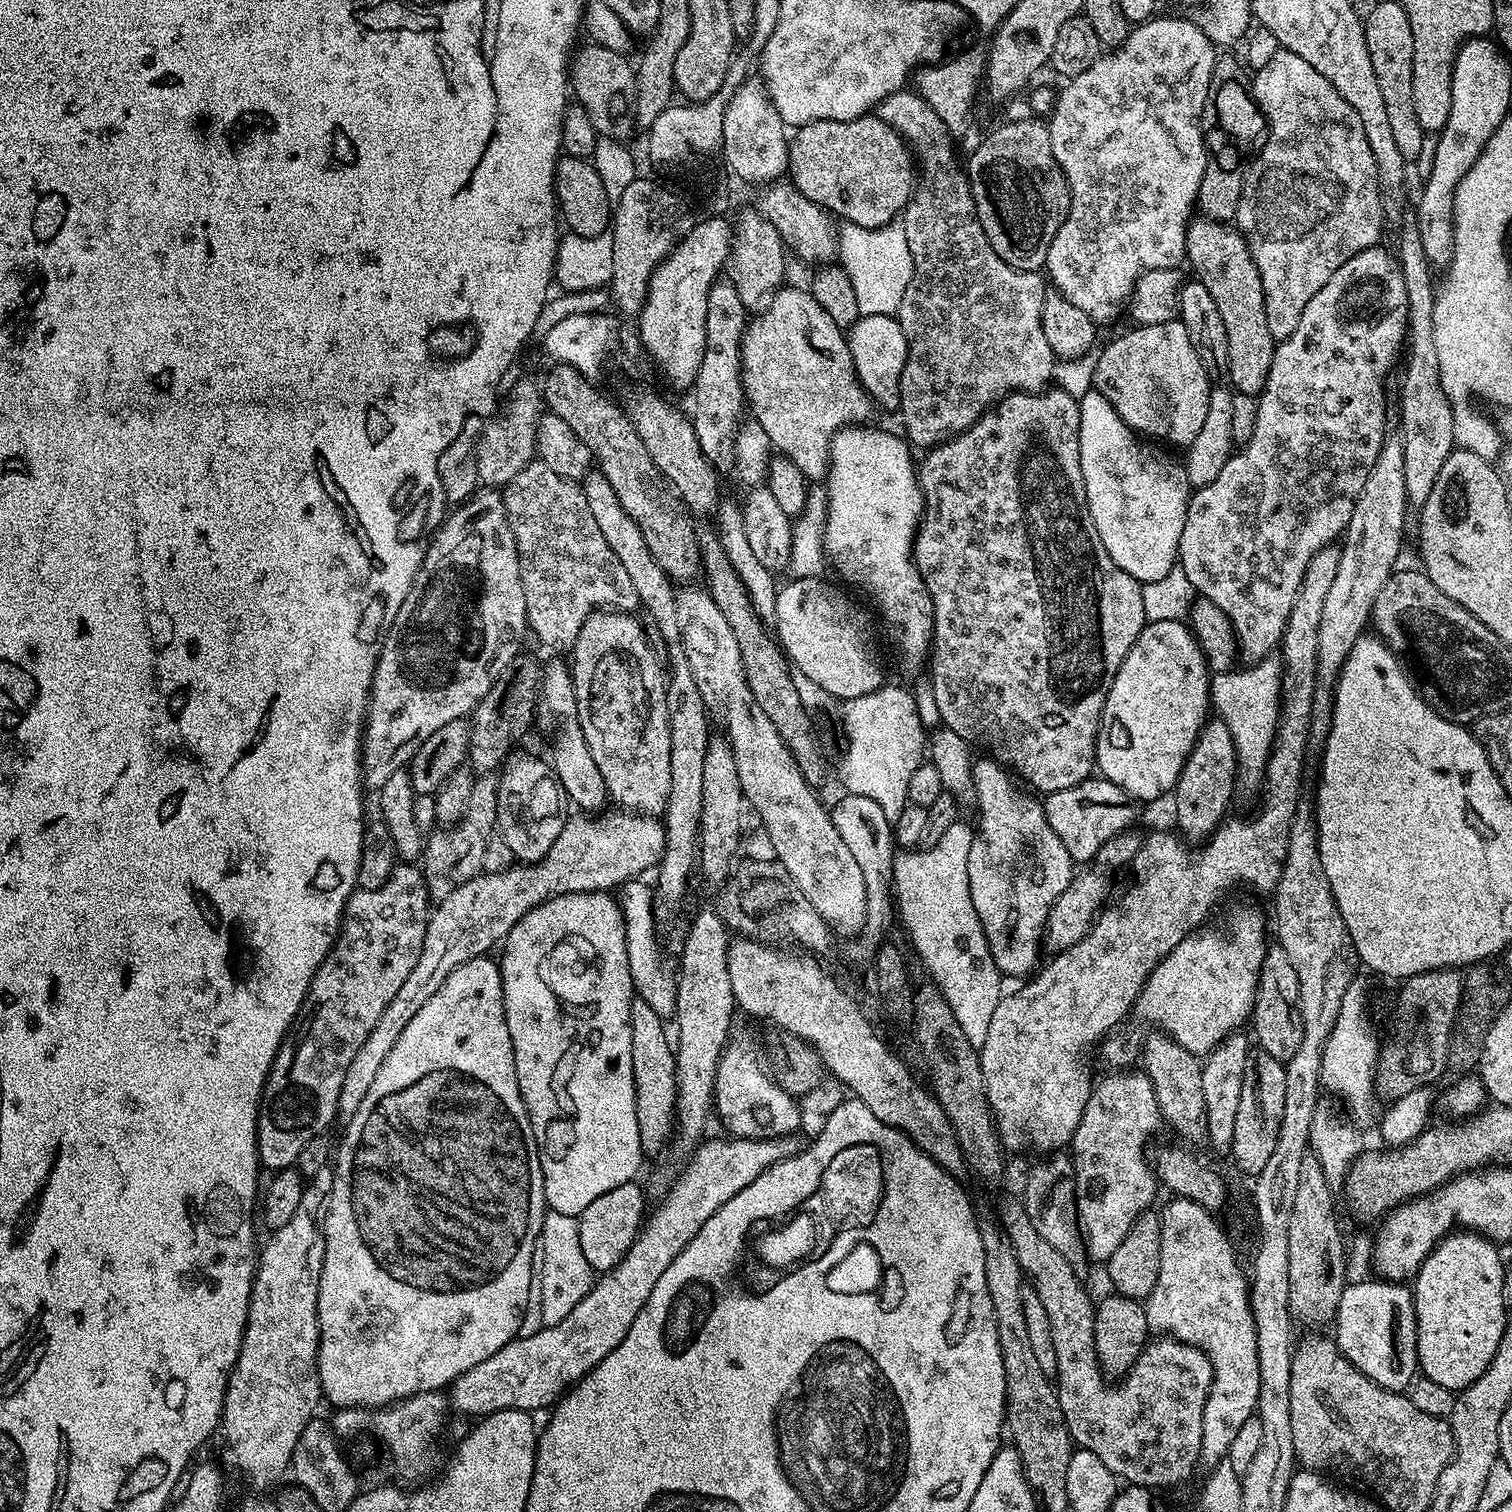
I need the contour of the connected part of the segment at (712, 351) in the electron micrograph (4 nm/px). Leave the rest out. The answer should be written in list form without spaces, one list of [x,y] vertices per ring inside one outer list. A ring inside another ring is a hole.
[[[718,278],[707,295],[706,346],[702,366],[698,366],[698,378],[687,389],[685,396],[688,397],[682,402],[684,412],[693,422],[702,454],[713,466],[727,465],[731,461],[736,431],[746,412],[744,382],[740,373],[740,342],[747,321],[748,309],[738,297],[738,290],[731,279]]]

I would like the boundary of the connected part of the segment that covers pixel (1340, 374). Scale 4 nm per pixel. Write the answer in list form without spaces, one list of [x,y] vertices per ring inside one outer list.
[[[1384,246],[1367,248],[1350,258],[1350,262],[1342,262],[1338,270],[1306,302],[1306,310],[1302,310],[1302,318],[1298,318],[1298,326],[1292,336],[1279,341],[1274,354],[1274,362],[1270,362],[1270,374],[1266,386],[1258,397],[1258,422],[1254,422],[1254,434],[1250,442],[1239,450],[1233,451],[1232,456],[1222,466],[1218,478],[1204,488],[1197,488],[1188,497],[1186,510],[1186,526],[1182,526],[1180,539],[1180,555],[1178,565],[1186,572],[1195,591],[1214,606],[1232,623],[1232,633],[1238,641],[1238,656],[1245,665],[1254,665],[1267,656],[1273,655],[1281,647],[1284,631],[1292,613],[1298,590],[1302,586],[1302,578],[1306,574],[1306,566],[1310,566],[1310,558],[1333,543],[1332,539],[1339,537],[1350,522],[1350,514],[1354,514],[1354,506],[1362,494],[1362,486],[1366,486],[1366,478],[1374,464],[1378,462],[1378,454],[1382,450],[1388,428],[1388,404],[1384,401],[1384,379],[1392,368],[1392,355],[1396,352],[1396,340],[1388,336],[1388,292],[1384,287],[1388,284],[1388,272],[1397,271],[1395,259],[1388,257]]]

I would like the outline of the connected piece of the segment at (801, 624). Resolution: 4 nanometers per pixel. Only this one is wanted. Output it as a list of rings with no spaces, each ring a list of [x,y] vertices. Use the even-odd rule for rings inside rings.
[[[797,576],[789,581],[789,584],[781,583],[776,594],[774,636],[791,667],[806,674],[814,686],[823,690],[825,697],[837,696],[840,702],[857,700],[885,687],[884,668],[872,649],[872,628],[867,614],[846,593],[839,592],[820,576]]]

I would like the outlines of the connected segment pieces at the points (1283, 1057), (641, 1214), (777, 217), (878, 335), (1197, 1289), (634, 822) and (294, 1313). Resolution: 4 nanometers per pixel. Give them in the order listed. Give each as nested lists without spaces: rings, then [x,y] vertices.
[[[1278,946],[1269,947],[1262,964],[1250,1028],[1256,1031],[1256,1040],[1260,1043],[1257,1044],[1259,1051],[1270,1054],[1270,1058],[1278,1058],[1282,1062],[1290,1061],[1294,1054],[1298,1054],[1298,1046],[1302,1046],[1304,1026],[1298,974],[1290,958],[1286,958],[1286,950]]]
[[[633,1182],[614,1186],[614,1190],[606,1190],[606,1194],[602,1194],[602,1198],[594,1198],[594,1202],[590,1202],[590,1206],[586,1206],[586,1210],[582,1210],[582,1214],[578,1218],[578,1242],[582,1242],[582,1254],[586,1254],[586,1262],[590,1262],[593,1273],[611,1272],[614,1266],[618,1266],[618,1262],[622,1262],[622,1258],[636,1241],[636,1236],[646,1220],[644,1192],[638,1185],[639,1183]]]
[[[773,182],[763,189],[758,203],[760,215],[778,230],[784,240],[785,249],[792,252],[800,260],[805,260],[811,266],[820,266],[832,262],[838,256],[838,228],[833,217],[819,208],[810,198],[806,198],[790,182]]]
[[[870,314],[861,316],[846,332],[850,358],[854,362],[856,377],[860,385],[867,390],[877,405],[884,408],[899,409],[900,383],[902,370],[908,357],[906,334],[902,334],[902,326],[896,316]]]
[[[1181,1198],[1171,1199],[1160,1212],[1160,1265],[1158,1284],[1148,1295],[1144,1313],[1149,1333],[1160,1338],[1181,1340],[1202,1350],[1212,1363],[1212,1389],[1202,1414],[1202,1450],[1200,1459],[1208,1466],[1215,1466],[1227,1457],[1230,1442],[1246,1418],[1256,1415],[1256,1403],[1260,1393],[1260,1363],[1258,1362],[1258,1338],[1256,1323],[1252,1317],[1250,1288],[1246,1276],[1236,1265],[1237,1249],[1228,1239],[1227,1231],[1216,1221],[1217,1217],[1203,1206]]]
[[[627,810],[615,811],[605,811],[595,818],[588,814],[569,815],[568,821],[562,826],[562,834],[558,834],[554,846],[550,846],[548,853],[538,863],[513,866],[505,872],[484,872],[470,878],[470,882],[458,886],[450,898],[439,901],[431,909],[426,926],[426,942],[422,942],[418,963],[414,965],[414,970],[410,970],[406,982],[402,982],[398,994],[394,994],[394,1002],[382,1010],[378,1026],[374,1026],[370,1038],[366,1038],[362,1050],[358,1050],[346,1070],[336,1107],[341,1121],[350,1121],[354,1114],[358,1114],[362,1098],[366,1098],[378,1069],[382,1067],[382,1062],[386,1062],[386,1054],[394,1050],[398,1034],[406,1030],[410,1018],[414,1018],[414,1014],[426,1006],[434,990],[446,982],[455,968],[491,953],[491,948],[503,942],[512,927],[531,908],[537,908],[544,901],[571,892],[616,890],[644,874],[640,872],[647,868],[655,869],[659,865],[660,852],[652,852],[652,843],[658,840],[657,833],[656,836],[652,833],[653,821]]]
[[[331,1167],[318,1170],[317,1174],[309,1177],[305,1183],[302,1194],[302,1202],[298,1202],[298,1210],[294,1213],[294,1218],[290,1218],[290,1222],[286,1222],[286,1226],[275,1229],[271,1233],[272,1236],[264,1244],[264,1249],[259,1249],[258,1263],[256,1264],[256,1274],[252,1278],[252,1293],[250,1294],[250,1306],[248,1307],[248,1321],[244,1327],[244,1337],[240,1346],[240,1353],[236,1359],[235,1366],[232,1367],[228,1374],[228,1385],[224,1391],[224,1414],[222,1417],[222,1432],[228,1435],[228,1440],[232,1443],[232,1452],[236,1455],[236,1464],[244,1471],[244,1476],[248,1480],[252,1480],[252,1484],[256,1488],[272,1488],[275,1489],[281,1483],[284,1472],[289,1471],[294,1446],[302,1430],[317,1415],[316,1407],[322,1404],[322,1393],[320,1391],[320,1379],[318,1378],[318,1366],[316,1365],[316,1351],[318,1350],[318,1342],[320,1341],[320,1327],[318,1326],[318,1282],[322,1278],[322,1258],[324,1257],[324,1234],[322,1231],[321,1216],[322,1209],[327,1203],[329,1194],[333,1188],[333,1178],[335,1171]]]

